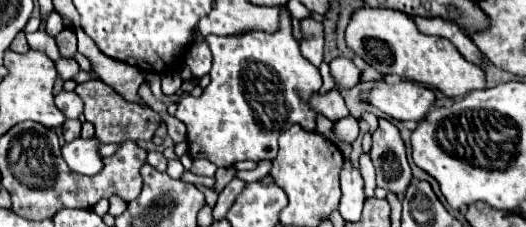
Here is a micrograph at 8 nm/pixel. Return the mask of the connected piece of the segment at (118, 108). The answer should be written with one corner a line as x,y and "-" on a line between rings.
89,80
79,84
77,94
83,98
85,102
85,118
87,122
95,124
95,134
99,136
99,140
103,144
111,144
111,142
127,142
127,140
151,140
155,130
161,124
161,114
155,112
149,104
137,104
137,102
129,102
125,100
121,94
117,94
111,86
107,86
103,80

